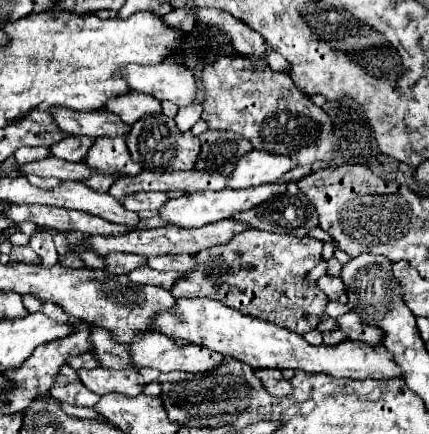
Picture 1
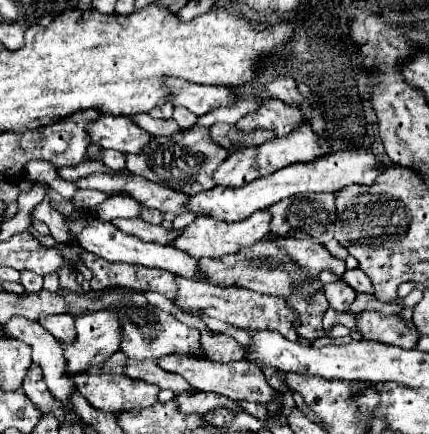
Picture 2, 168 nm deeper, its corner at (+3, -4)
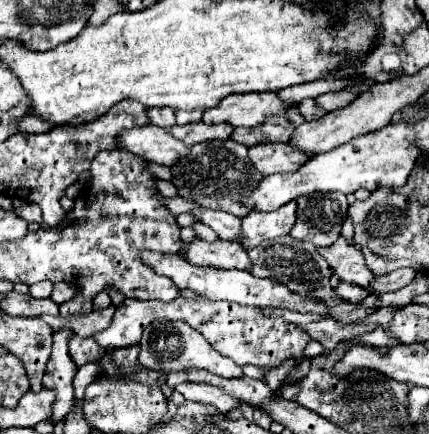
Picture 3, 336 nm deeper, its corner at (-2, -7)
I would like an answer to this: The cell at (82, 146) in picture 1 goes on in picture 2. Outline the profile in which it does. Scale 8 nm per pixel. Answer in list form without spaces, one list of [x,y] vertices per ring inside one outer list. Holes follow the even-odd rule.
[[[102,149],[96,161],[102,161],[102,163],[104,163],[108,169],[112,169],[112,171],[122,171],[124,165],[126,165],[124,153],[118,153],[118,151],[114,151],[114,149]]]

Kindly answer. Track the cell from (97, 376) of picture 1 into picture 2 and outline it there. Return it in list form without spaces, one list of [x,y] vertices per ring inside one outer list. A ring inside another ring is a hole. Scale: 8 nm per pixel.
[[[76,375],[74,383],[92,407],[106,413],[150,407],[158,401],[160,391],[156,385],[126,375]]]

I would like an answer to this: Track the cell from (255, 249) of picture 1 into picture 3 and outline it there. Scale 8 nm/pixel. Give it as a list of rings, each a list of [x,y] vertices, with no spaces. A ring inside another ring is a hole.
[[[339,236],[333,246],[319,248],[319,254],[345,282],[355,282],[367,288],[367,284],[371,284],[371,280],[375,278],[375,274],[367,268],[363,254],[355,246],[349,246],[343,236]]]

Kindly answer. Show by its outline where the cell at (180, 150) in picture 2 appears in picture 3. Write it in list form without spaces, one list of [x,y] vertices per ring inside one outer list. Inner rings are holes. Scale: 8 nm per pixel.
[[[213,140],[213,142],[195,144],[191,152],[183,156],[183,160],[179,160],[179,164],[171,166],[171,172],[173,172],[171,182],[175,184],[179,196],[189,198],[203,208],[225,210],[241,218],[247,214],[247,208],[243,208],[239,200],[243,200],[243,196],[247,196],[247,192],[251,192],[251,188],[255,188],[259,180],[263,180],[255,172],[247,152],[249,152],[247,146],[233,142],[233,140],[227,140],[227,142]]]

